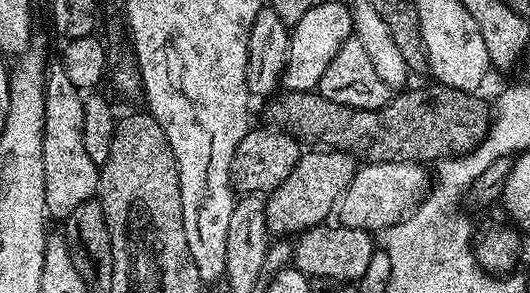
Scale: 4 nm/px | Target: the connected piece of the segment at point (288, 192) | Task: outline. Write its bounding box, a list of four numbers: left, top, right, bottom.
[266,148,356,236]

